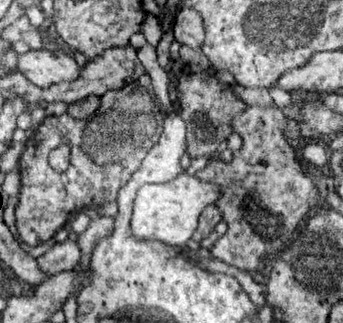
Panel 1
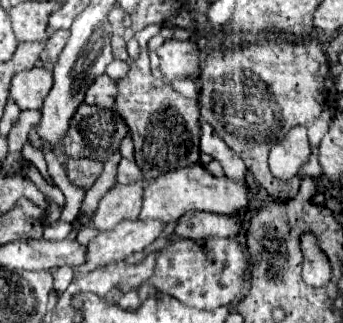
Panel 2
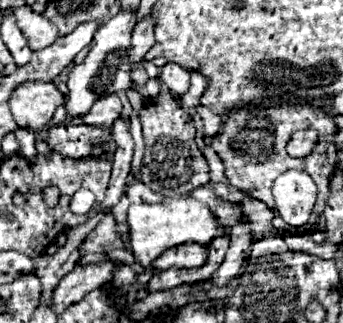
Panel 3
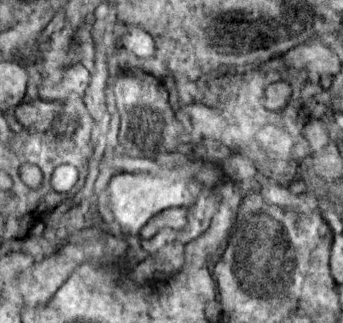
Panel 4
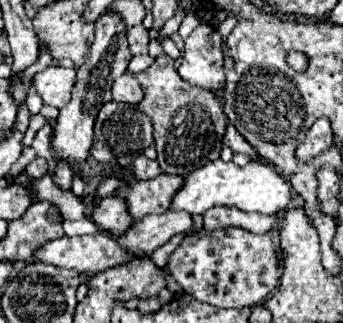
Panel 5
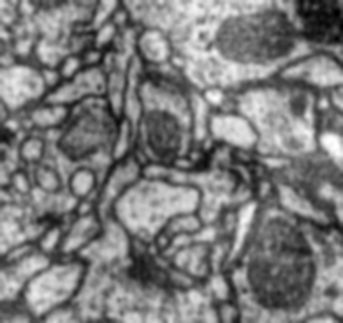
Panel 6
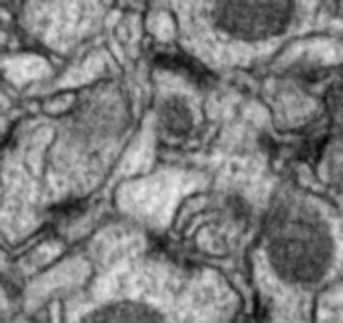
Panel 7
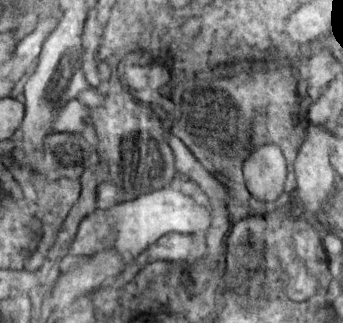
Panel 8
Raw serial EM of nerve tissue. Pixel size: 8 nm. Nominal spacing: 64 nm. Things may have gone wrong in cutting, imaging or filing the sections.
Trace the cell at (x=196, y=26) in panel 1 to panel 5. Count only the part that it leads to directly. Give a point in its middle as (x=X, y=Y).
(x=203, y=65)

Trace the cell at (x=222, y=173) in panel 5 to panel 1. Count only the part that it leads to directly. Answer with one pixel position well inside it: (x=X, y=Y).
(x=170, y=212)

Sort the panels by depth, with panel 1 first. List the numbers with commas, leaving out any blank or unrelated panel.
1, 7, 6, 4, 3, 8, 2, 5

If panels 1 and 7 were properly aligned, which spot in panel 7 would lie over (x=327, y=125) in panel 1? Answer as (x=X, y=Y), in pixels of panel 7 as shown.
(x=302, y=110)

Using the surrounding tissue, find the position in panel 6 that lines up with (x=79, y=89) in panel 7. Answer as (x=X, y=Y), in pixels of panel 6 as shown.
(x=69, y=104)

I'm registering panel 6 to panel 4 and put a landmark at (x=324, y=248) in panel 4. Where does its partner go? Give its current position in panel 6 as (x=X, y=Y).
(x=341, y=255)

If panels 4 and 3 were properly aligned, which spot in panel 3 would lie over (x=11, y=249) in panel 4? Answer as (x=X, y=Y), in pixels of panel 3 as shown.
(x=23, y=266)

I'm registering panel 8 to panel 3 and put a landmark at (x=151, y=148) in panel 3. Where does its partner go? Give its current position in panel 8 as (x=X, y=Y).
(x=118, y=147)

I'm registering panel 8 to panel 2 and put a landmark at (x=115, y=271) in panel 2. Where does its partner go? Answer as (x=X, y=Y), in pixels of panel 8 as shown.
(x=96, y=296)

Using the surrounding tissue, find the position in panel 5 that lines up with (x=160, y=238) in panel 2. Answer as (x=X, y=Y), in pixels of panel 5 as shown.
(x=184, y=235)

